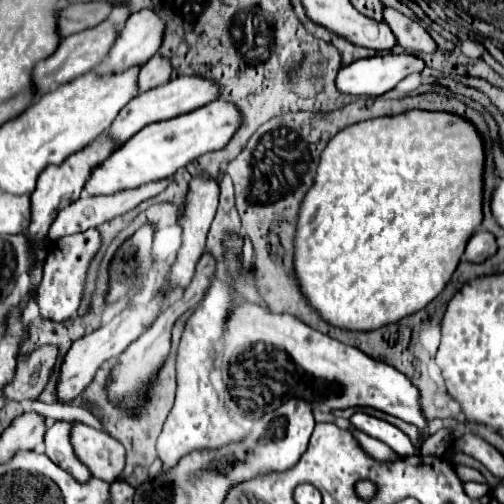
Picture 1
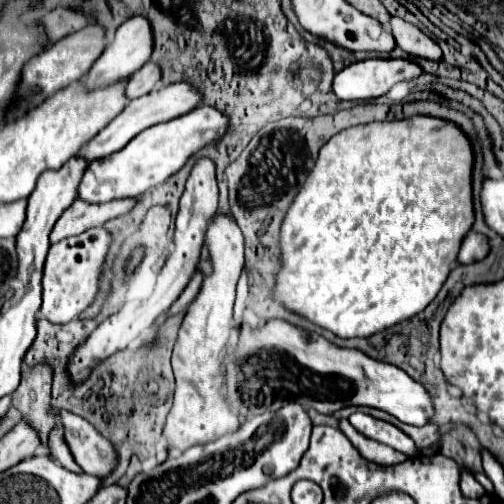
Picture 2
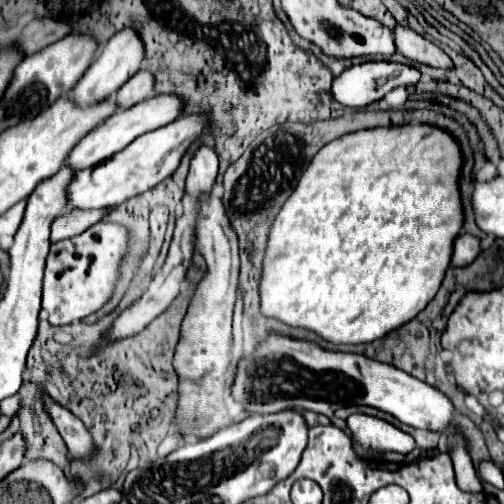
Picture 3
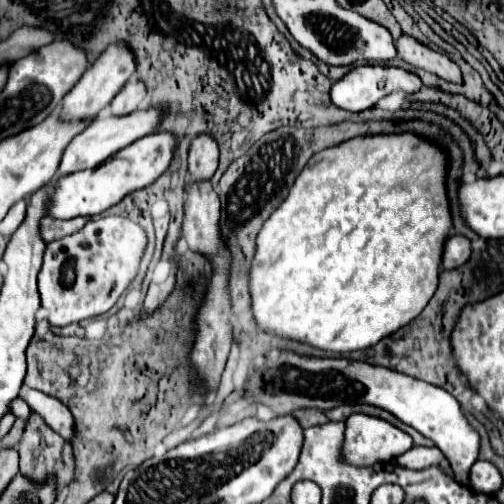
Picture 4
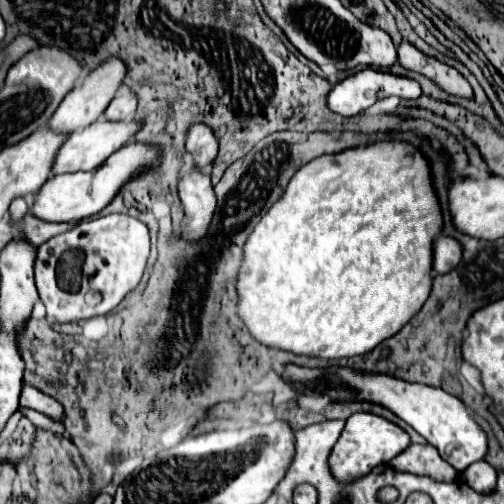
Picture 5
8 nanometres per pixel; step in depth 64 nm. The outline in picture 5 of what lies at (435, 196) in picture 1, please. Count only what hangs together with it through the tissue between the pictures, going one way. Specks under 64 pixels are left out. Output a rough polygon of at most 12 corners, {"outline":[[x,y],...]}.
{"outline":[[406,142],[314,158],[242,248],[266,348],[368,354],[442,214]]}

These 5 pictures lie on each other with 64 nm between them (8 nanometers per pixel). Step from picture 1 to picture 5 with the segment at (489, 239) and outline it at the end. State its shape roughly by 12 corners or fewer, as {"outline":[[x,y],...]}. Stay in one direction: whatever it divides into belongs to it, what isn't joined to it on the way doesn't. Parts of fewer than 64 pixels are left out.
{"outline":[[454,238],[434,242],[436,274],[448,274],[462,258]]}

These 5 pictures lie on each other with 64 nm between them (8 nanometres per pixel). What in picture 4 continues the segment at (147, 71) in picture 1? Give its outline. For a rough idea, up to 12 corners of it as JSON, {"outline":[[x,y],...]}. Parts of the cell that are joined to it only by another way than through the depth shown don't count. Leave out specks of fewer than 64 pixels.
{"outline":[[130,80],[110,102],[112,116],[144,108],[144,84]]}

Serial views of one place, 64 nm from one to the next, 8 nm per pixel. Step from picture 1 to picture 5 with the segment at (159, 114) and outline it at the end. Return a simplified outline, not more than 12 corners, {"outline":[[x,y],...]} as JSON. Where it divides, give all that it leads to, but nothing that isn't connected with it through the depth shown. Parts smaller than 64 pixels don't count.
{"outline":[[108,122],[72,132],[52,174],[98,168],[140,124]]}

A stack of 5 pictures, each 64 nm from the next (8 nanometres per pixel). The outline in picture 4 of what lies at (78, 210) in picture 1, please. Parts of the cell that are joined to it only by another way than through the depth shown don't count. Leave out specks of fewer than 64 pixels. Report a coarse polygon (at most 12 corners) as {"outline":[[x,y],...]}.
{"outline":[[90,218],[40,220],[44,242],[78,232]]}

